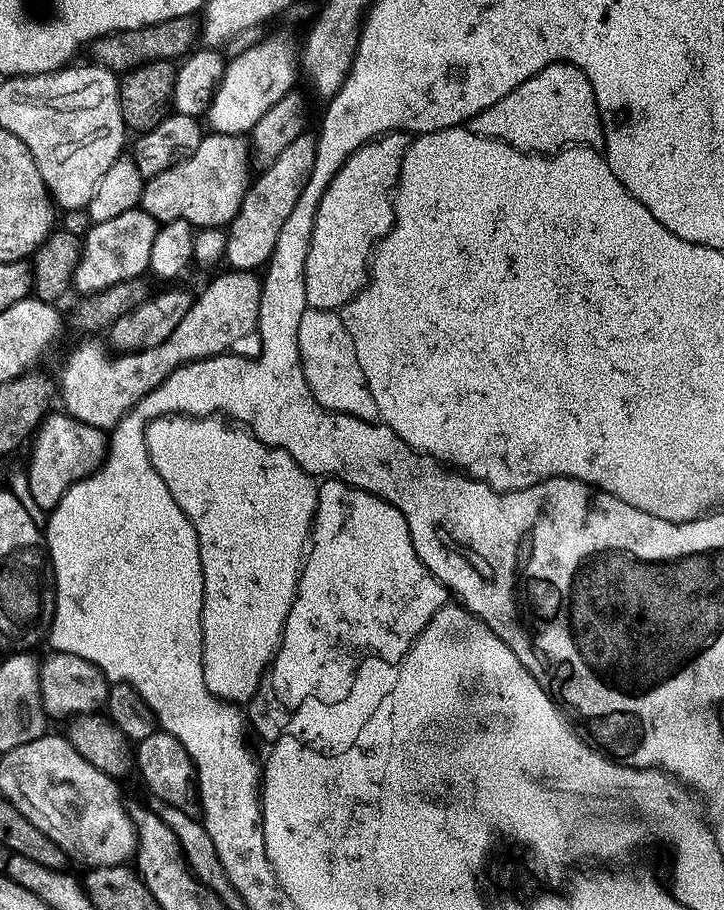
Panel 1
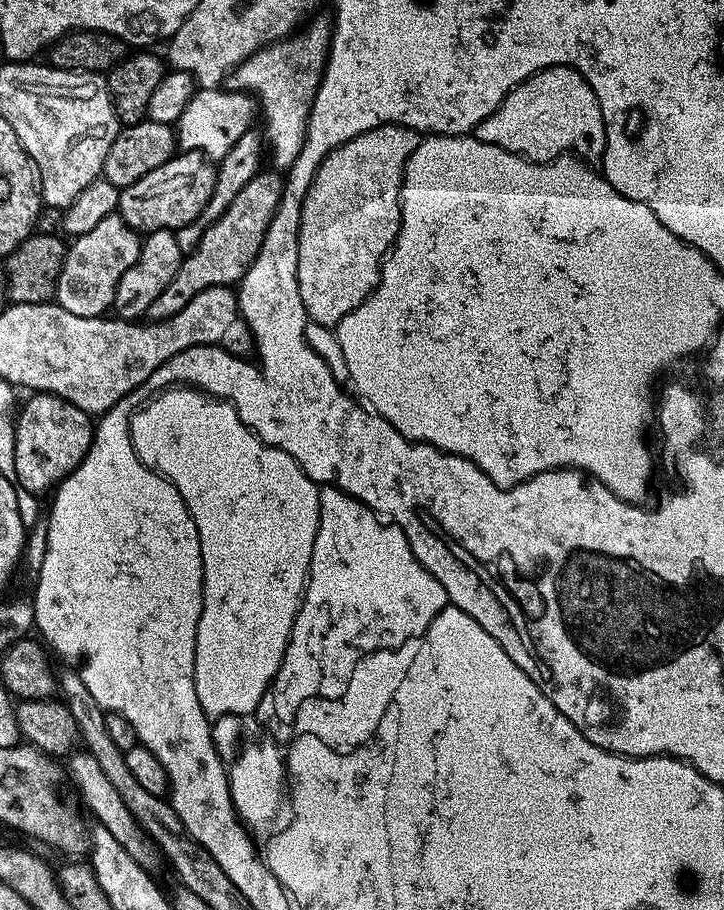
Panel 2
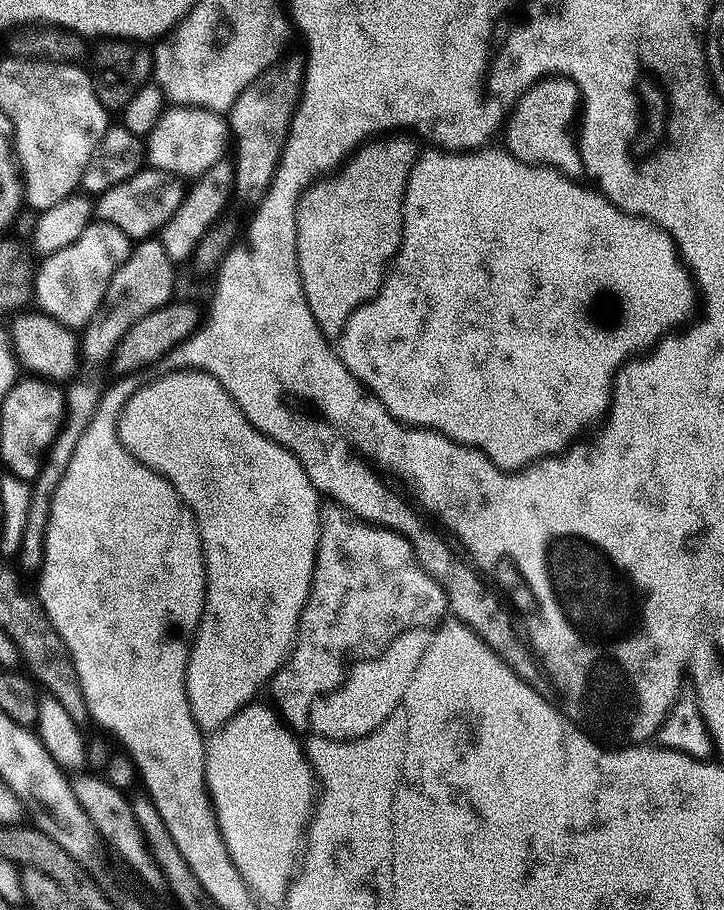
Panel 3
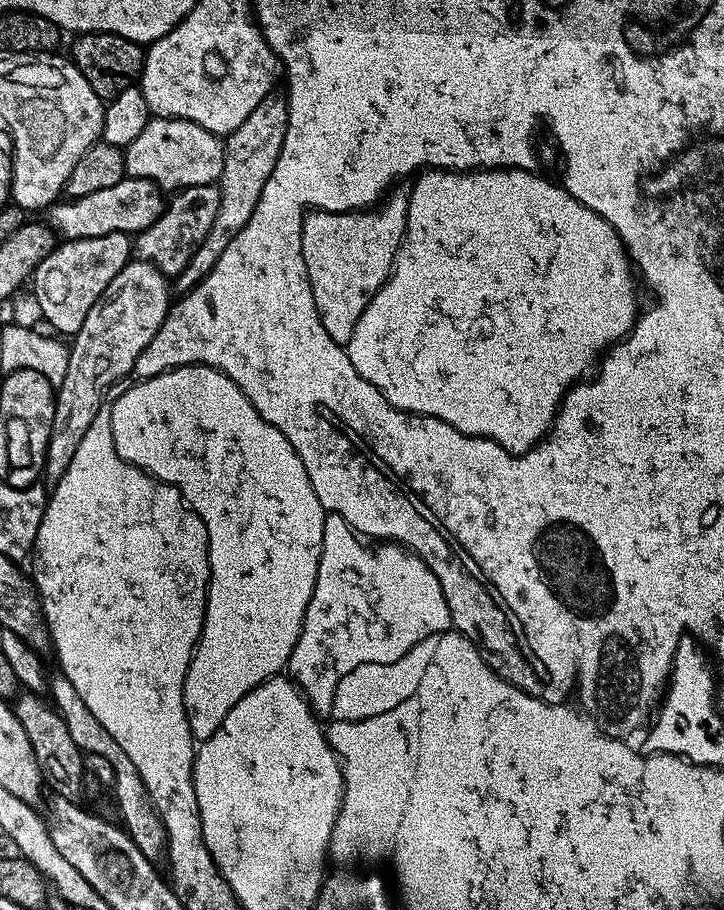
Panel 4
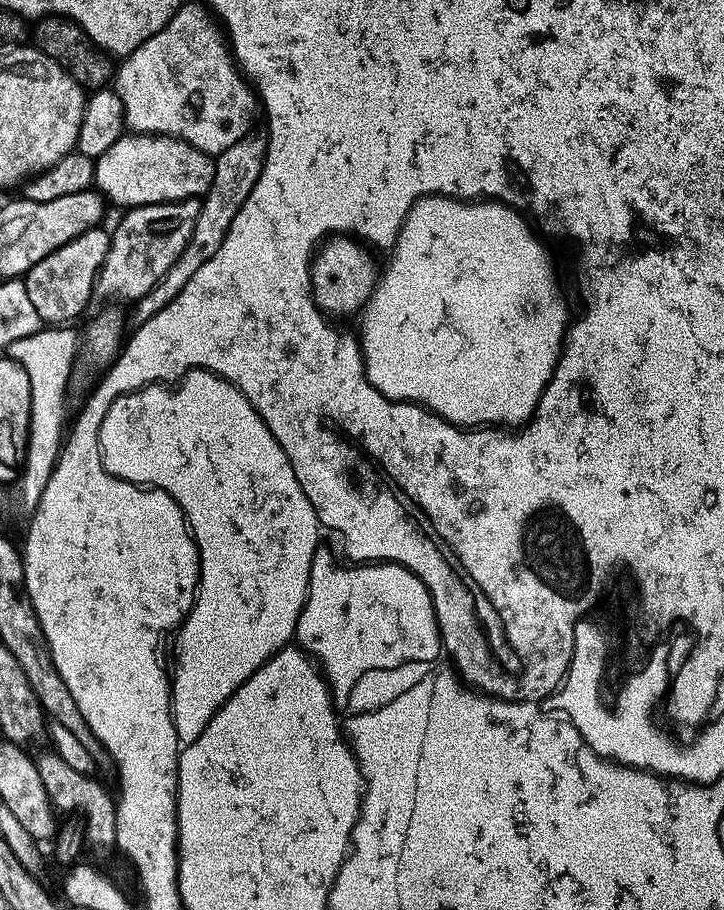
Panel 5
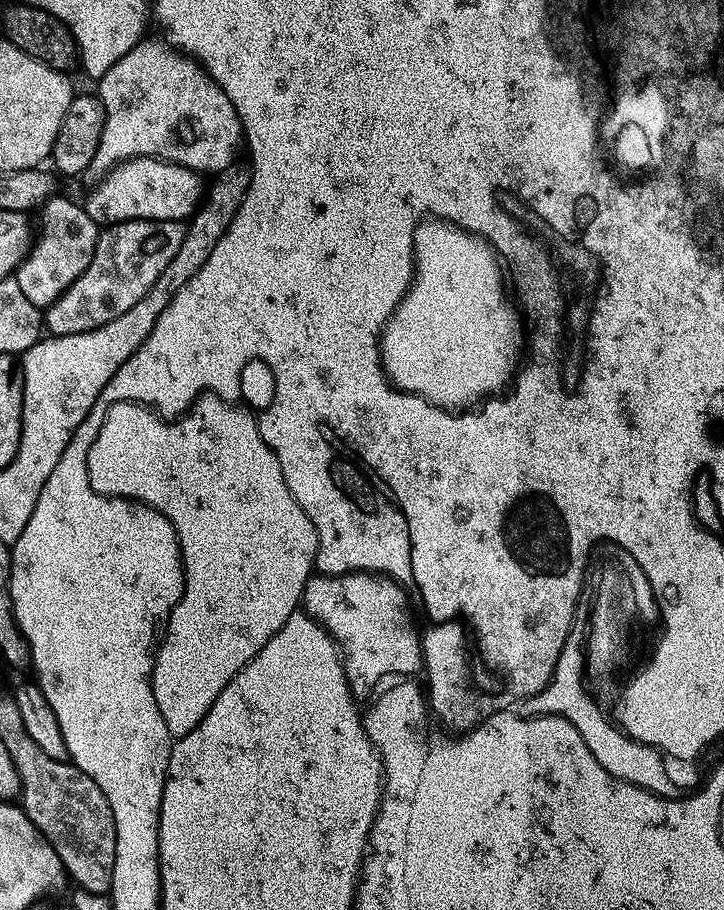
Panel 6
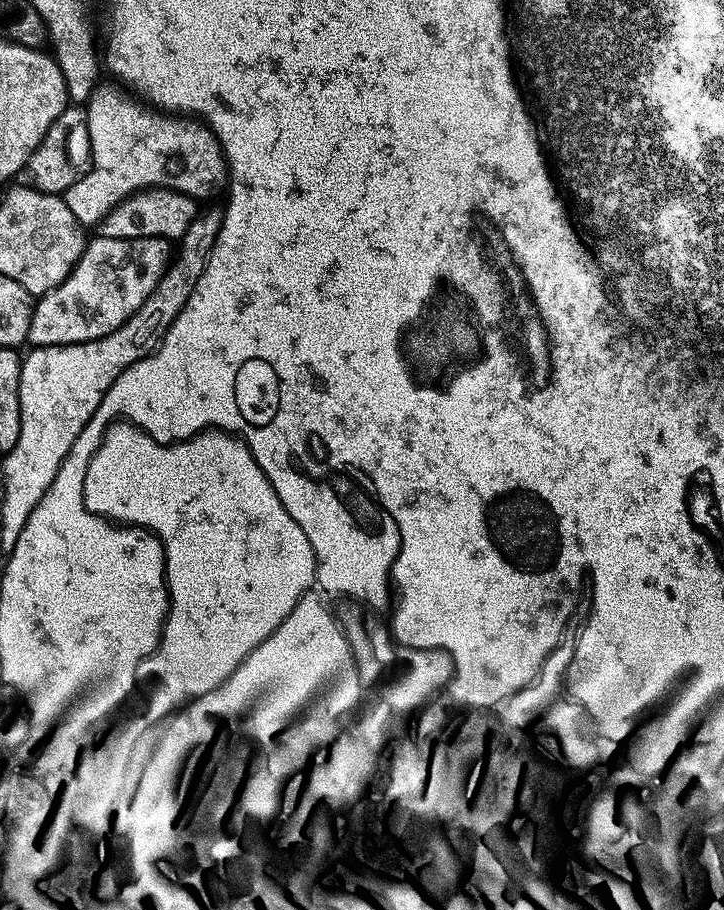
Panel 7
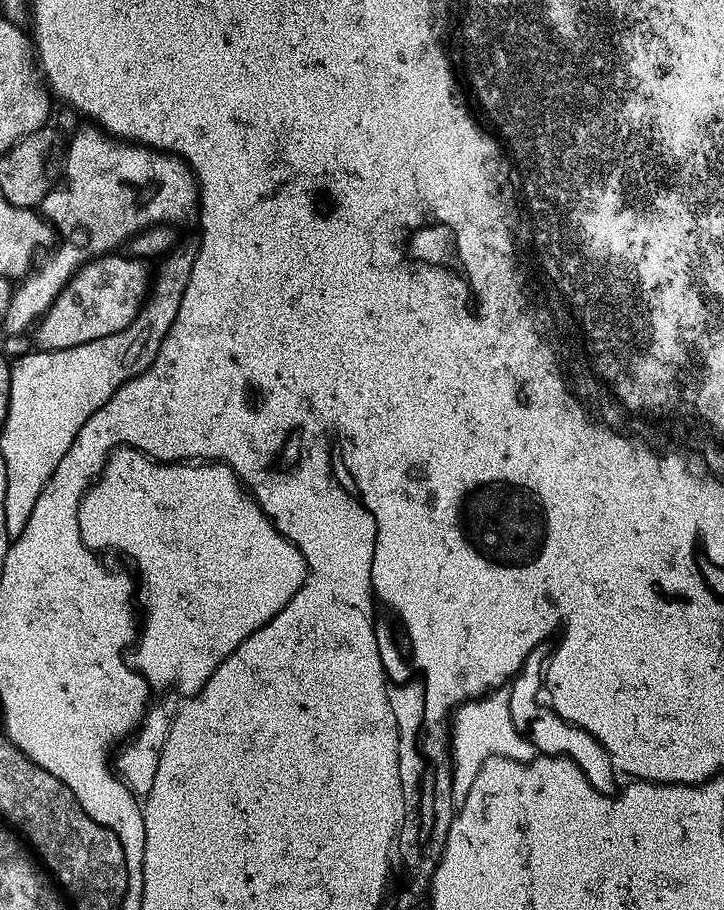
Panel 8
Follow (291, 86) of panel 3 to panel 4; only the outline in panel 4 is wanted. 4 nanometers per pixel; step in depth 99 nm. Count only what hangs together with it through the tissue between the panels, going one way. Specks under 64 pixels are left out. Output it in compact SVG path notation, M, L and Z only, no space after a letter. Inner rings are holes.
M269 94L260 104L250 110L250 116L224 140L224 161L222 174L218 181L220 201L218 212L214 214L214 224L202 238L202 242L194 250L188 260L187 268L175 277L174 284L180 290L196 287L210 270L222 258L222 250L230 246L230 242L250 222L250 214L254 214L254 206L258 206L258 198L262 198L262 186L266 186L266 178L270 178L270 170L274 170L274 162L278 162L278 154L282 150L282 142L286 134L288 121L288 105L276 94Z

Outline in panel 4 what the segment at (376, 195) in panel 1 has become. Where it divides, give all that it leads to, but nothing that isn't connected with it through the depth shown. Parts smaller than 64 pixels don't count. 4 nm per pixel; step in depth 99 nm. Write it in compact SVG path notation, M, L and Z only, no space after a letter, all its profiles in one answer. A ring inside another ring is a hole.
M393 189L376 207L354 212L328 212L313 209L305 213L302 228L303 264L306 266L311 296L314 298L315 309L319 320L326 328L335 344L346 346L361 317L362 310L370 302L370 298L388 280L392 271L393 258L400 248L405 234L406 218L408 217L408 192Z

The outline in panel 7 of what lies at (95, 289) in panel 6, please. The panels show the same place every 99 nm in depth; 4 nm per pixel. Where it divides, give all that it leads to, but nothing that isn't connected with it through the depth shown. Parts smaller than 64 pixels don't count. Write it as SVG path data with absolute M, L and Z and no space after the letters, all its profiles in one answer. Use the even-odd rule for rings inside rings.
M96 234L84 245L84 253L69 276L54 290L39 297L32 310L27 343L45 348L51 344L81 344L87 340L100 340L106 334L118 330L146 302L146 298L158 286L162 274L170 263L169 241L157 236L142 238L106 238Z

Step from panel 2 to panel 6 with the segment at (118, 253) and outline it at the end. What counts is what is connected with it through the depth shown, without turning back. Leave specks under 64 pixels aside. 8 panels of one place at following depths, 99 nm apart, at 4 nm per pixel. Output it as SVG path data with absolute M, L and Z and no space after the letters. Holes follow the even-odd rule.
M55 194L45 201L39 213L44 225L38 228L38 239L28 249L28 255L16 269L14 277L22 291L39 310L47 309L65 290L90 266L90 258L94 258L96 239L101 229L86 214L79 203L67 200L61 194Z

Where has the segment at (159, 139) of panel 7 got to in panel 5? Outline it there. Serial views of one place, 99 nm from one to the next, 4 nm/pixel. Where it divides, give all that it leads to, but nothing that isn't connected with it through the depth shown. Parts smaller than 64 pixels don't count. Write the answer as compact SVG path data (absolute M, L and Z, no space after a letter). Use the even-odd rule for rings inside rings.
M181 3L180 9L174 14L174 18L170 18L170 22L166 22L166 26L162 26L162 30L158 30L158 34L146 38L146 42L142 42L142 46L138 46L138 50L134 50L130 55L123 57L114 72L114 90L122 102L125 125L133 133L150 136L174 136L176 139L185 140L190 146L202 150L207 156L215 158L221 152L230 150L230 146L234 146L234 142L244 139L253 131L252 119L258 116L258 96L253 85L245 79L236 61L233 60L230 45L221 25L213 19L209 9L203 3L200 4Z

